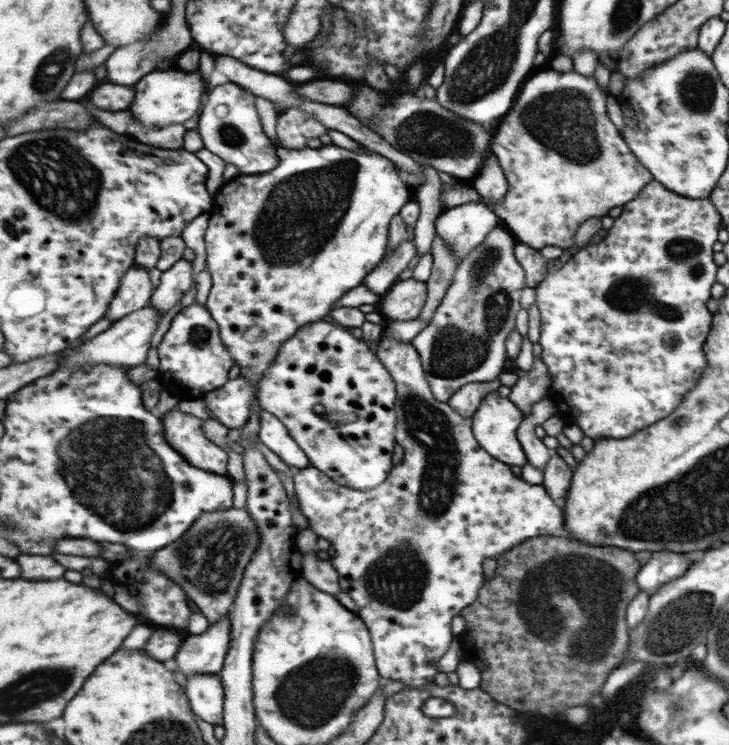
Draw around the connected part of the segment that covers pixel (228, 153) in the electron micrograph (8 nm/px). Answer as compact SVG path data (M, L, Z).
M222 84L210 92L204 112L198 118L198 132L206 150L240 170L241 175L270 173L280 163L277 148L264 130L259 116L258 98L239 84Z

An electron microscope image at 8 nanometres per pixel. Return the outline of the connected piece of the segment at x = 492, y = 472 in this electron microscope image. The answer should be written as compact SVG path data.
M382 336L378 341L379 359L386 370L392 374L394 382L396 382L396 392L400 396L396 396L396 434L399 443L404 449L404 457L402 462L392 466L391 473L388 474L387 480L382 485L376 486L375 489L353 490L348 486L340 486L335 479L324 474L323 471L316 467L308 467L294 472L293 481L297 494L297 500L301 512L306 516L310 529L312 529L319 537L328 540L334 546L335 557L330 562L339 575L339 584L341 590L350 596L351 600L358 606L359 617L363 619L364 624L370 630L372 636L372 644L374 644L374 656L378 659L379 675L384 676L387 681L399 680L405 686L420 689L424 685L432 684L438 670L438 660L444 656L444 652L450 648L452 642L452 632L450 632L450 620L460 614L460 610L464 610L472 605L479 596L485 582L484 560L492 558L498 560L508 550L514 549L528 538L534 538L542 535L554 535L563 533L564 518L563 507L560 507L551 497L547 488L543 485L531 485L518 475L514 475L510 470L508 463L500 462L493 455L488 454L476 440L474 427L472 426L472 418L462 417L448 403L440 402L431 390L430 382L423 370L422 358L416 346L412 342L396 342L396 338Z

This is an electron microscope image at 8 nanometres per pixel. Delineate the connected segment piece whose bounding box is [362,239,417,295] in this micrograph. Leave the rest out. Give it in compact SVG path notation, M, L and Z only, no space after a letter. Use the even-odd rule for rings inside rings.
M412 239L402 241L393 252L386 253L378 266L364 278L362 285L376 294L385 294L399 280L398 276L415 262L416 256Z

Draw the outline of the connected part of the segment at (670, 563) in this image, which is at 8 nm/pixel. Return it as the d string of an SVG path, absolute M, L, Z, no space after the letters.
M666 550L656 551L646 564L640 567L636 580L639 591L654 595L662 586L672 580L680 579L689 568L684 556Z

